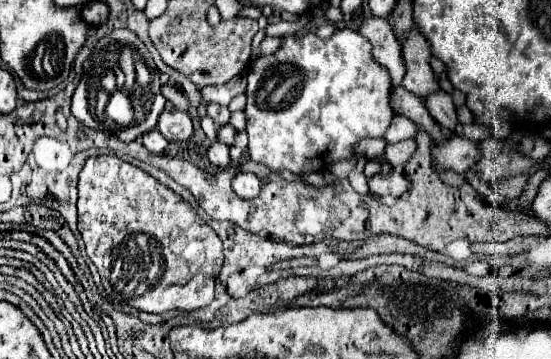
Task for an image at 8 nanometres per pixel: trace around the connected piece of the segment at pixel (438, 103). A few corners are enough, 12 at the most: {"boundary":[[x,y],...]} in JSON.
{"boundary":[[446,91],[426,95],[432,119],[454,131],[456,107]]}

